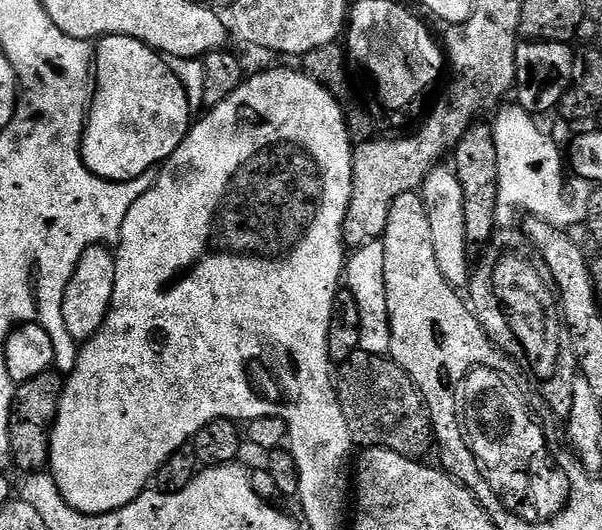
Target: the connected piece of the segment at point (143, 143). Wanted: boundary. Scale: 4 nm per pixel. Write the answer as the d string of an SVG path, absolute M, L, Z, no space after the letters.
M122 35L99 38L94 49L92 104L88 106L84 142L80 144L88 170L104 181L137 181L143 173L153 172L163 166L186 139L193 124L192 105L188 101L191 101L190 94L184 90L182 83L178 83L178 75L170 71L168 61L149 45Z

